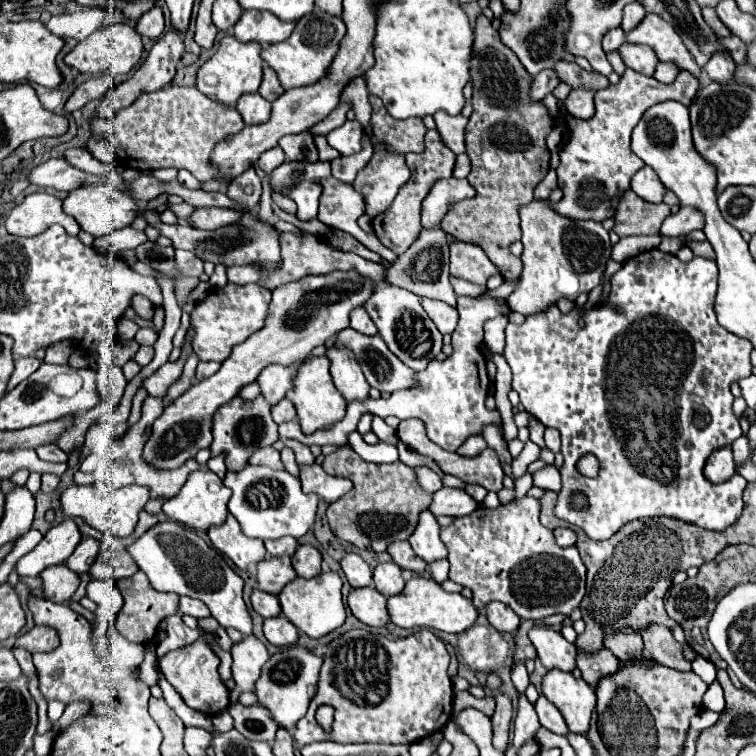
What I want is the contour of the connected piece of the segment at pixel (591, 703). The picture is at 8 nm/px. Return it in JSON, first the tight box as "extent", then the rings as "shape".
{"extent":[542,670,596,736],"shape":[[[548,670],[542,680],[542,694],[560,710],[568,730],[586,736],[590,730],[590,716],[596,708],[596,694],[584,680],[576,680],[562,670]]]}

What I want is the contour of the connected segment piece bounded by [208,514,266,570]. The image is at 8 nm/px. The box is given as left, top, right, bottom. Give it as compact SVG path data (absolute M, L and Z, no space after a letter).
M232 514L222 526L210 528L208 536L212 540L212 546L226 554L240 570L246 570L248 564L258 564L266 558L264 542L244 536Z

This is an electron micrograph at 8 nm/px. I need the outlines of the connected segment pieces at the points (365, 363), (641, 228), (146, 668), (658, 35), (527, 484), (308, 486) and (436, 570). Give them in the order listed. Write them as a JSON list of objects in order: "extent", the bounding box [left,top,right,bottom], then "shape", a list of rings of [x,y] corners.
[{"extent":[332,328,414,392],"shape":[[[344,328],[336,334],[332,346],[342,346],[356,356],[368,384],[378,388],[380,392],[402,390],[414,386],[414,370],[404,366],[384,344],[384,340],[376,336],[360,334],[354,328]]]},{"extent":[614,190,670,236],"shape":[[[624,190],[618,198],[618,206],[614,210],[614,232],[624,236],[656,236],[660,234],[660,226],[664,218],[670,214],[670,206],[664,202],[652,204],[636,196],[632,190]]]},{"extent":[136,646,158,686],"shape":[[[156,646],[146,648],[146,658],[136,670],[138,678],[146,682],[146,686],[156,686],[158,684],[158,658],[156,658]]]},{"extent":[626,14,702,78],"shape":[[[646,14],[644,20],[626,34],[626,42],[646,44],[654,48],[654,52],[662,62],[672,60],[678,64],[680,70],[688,70],[696,78],[702,78],[700,66],[696,66],[696,62],[692,60],[682,38],[676,34],[676,30],[672,30],[672,26],[668,26],[668,22],[664,22],[656,14]]]},{"extent":[514,472,532,500],"shape":[[[526,472],[522,478],[518,478],[518,480],[514,482],[514,492],[516,492],[514,500],[524,498],[524,496],[526,496],[526,492],[528,492],[530,488],[532,488],[532,474],[530,474],[530,472]]]},{"extent":[300,466,352,504],"shape":[[[302,466],[300,482],[304,492],[314,492],[320,498],[324,498],[328,504],[336,502],[338,498],[342,498],[352,490],[352,482],[348,478],[330,476],[324,472],[322,466]]]},{"extent":[430,558,450,584],"shape":[[[442,558],[442,560],[436,560],[430,564],[430,570],[432,570],[432,578],[440,584],[448,578],[448,568],[450,568],[450,562],[448,558]]]}]

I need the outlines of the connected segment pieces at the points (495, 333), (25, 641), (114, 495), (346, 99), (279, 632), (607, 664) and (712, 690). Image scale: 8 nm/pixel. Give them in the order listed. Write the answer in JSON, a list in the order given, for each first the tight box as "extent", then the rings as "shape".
[{"extent":[484,316,508,352],"shape":[[[496,316],[484,322],[484,342],[494,352],[504,352],[504,328],[508,324],[506,316]]]},{"extent":[16,626,58,652],"shape":[[[34,626],[30,632],[16,638],[16,646],[28,652],[52,652],[58,646],[58,634],[48,626]]]},{"extent":[62,484,150,538],"shape":[[[90,484],[90,486],[70,486],[62,492],[62,510],[68,518],[82,518],[86,524],[90,524],[92,528],[96,528],[102,534],[112,534],[118,538],[126,538],[130,534],[134,534],[134,528],[138,524],[138,514],[140,510],[146,506],[146,502],[150,500],[150,488],[146,486],[138,486],[138,484],[130,484],[124,488],[110,488],[104,484]]]},{"extent":[340,80,372,128],"shape":[[[352,80],[344,86],[340,94],[340,104],[350,104],[354,110],[356,120],[368,128],[370,126],[370,116],[372,116],[372,106],[368,102],[368,90],[364,80]]]},{"extent":[264,616,298,648],"shape":[[[276,616],[276,618],[264,620],[264,636],[270,644],[274,644],[278,648],[288,648],[288,646],[296,644],[298,630],[284,616]]]},{"extent":[578,648,620,686],"shape":[[[604,648],[600,650],[600,654],[594,654],[592,658],[582,658],[582,654],[578,654],[578,668],[582,670],[582,678],[590,686],[598,686],[602,678],[612,676],[620,670],[620,662],[608,648]]]},{"extent":[704,682,725,713],"shape":[[[714,682],[704,694],[704,708],[720,713],[725,708],[724,692],[719,682]]]}]

